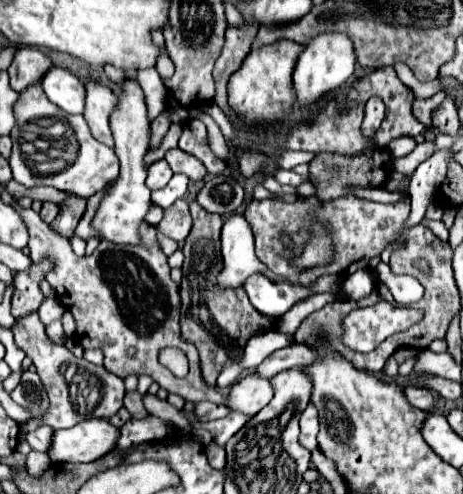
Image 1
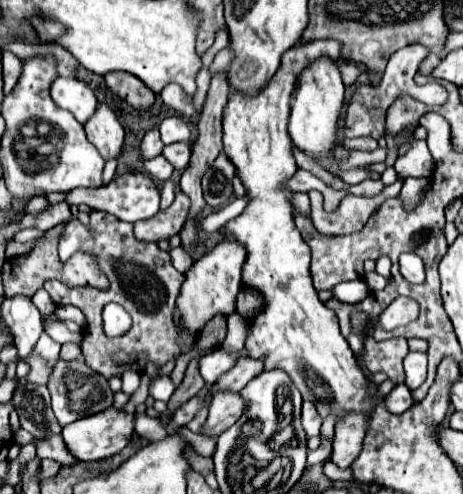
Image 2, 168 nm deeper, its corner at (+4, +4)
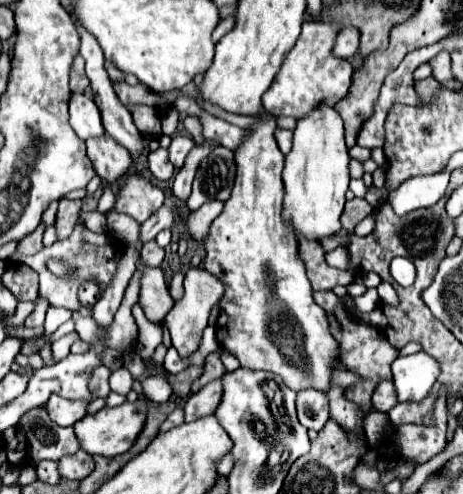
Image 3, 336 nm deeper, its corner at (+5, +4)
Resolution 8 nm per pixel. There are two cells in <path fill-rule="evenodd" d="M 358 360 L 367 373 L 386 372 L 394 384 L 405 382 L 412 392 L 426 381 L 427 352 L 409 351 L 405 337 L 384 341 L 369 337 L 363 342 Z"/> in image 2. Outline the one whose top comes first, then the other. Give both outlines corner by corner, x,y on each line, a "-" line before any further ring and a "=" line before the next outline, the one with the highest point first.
393,337
384,341
373,338
363,342
363,352
358,357
359,364
367,373
386,372
394,384
405,382
403,359
409,352
405,337
=
409,351
403,359
405,385
412,392
418,389
427,376
427,352

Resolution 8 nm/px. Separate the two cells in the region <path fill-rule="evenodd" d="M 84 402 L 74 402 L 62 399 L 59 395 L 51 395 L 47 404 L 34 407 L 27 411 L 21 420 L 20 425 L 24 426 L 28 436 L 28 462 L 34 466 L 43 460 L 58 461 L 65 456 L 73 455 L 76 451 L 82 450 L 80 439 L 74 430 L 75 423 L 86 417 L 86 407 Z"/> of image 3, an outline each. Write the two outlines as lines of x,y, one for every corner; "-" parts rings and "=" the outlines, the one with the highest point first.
51,395
47,404
44,405
48,417
57,424
58,427
75,426
77,421
86,417
86,407
84,402
74,402
68,399
62,399
59,395
=
44,406
34,407
33,410
27,411
21,420
20,425
24,426
28,436
28,462
34,466
43,460
58,461
65,456
73,455
76,451
82,450
80,439
74,430
74,426
58,427
48,417
47,410

